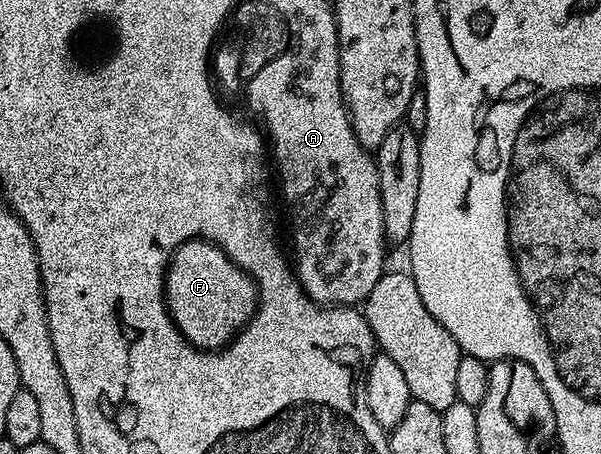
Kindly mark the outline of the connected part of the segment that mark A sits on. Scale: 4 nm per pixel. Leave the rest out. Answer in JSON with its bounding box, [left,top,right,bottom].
[260,80,389,306]

